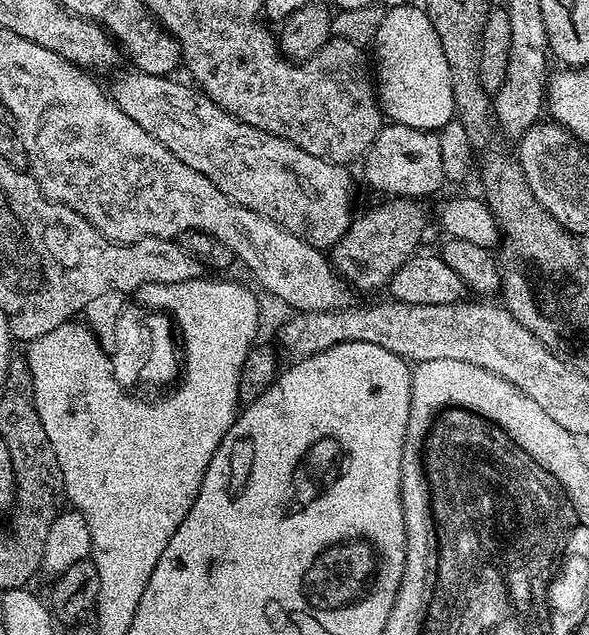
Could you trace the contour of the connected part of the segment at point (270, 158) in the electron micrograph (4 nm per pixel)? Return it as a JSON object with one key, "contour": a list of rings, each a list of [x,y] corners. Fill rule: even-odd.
{"contour":[[[131,72],[113,89],[115,103],[129,116],[129,120],[137,120],[149,136],[153,136],[177,160],[189,164],[201,176],[205,176],[231,201],[273,220],[281,228],[293,232],[301,240],[311,246],[330,248],[338,242],[346,230],[351,227],[351,174],[346,165],[326,162],[317,156],[309,156],[297,144],[284,138],[273,136],[269,132],[261,132],[244,122],[238,122],[231,114],[226,114],[213,99],[207,97],[194,85],[186,86],[183,82],[161,74],[145,74]]]}

